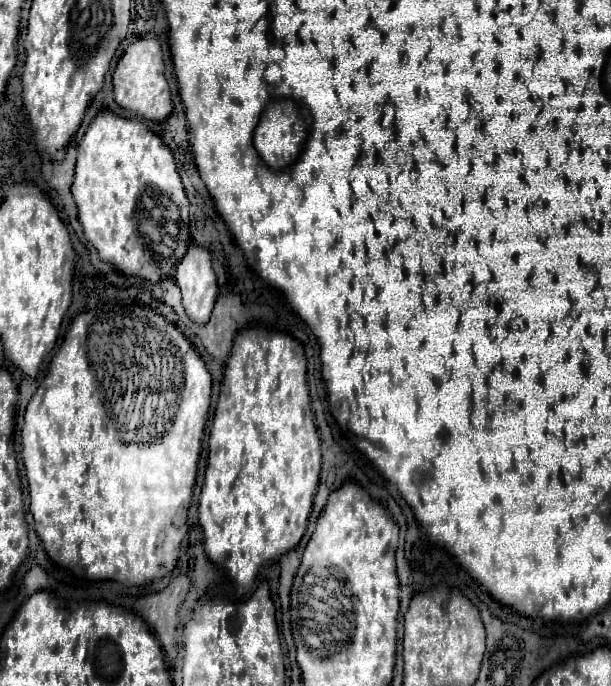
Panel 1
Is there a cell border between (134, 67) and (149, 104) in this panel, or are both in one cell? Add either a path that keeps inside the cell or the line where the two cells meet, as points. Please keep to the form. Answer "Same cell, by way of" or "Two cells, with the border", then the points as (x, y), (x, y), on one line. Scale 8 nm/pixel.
Same cell, by way of (139, 88)

